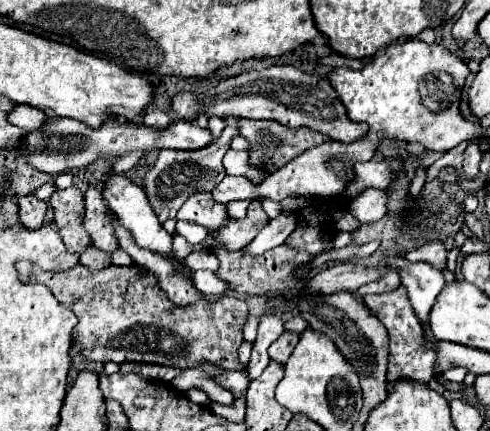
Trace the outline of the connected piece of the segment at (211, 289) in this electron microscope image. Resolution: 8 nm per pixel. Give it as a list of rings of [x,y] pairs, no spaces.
[[[195,271],[193,281],[201,293],[225,295],[225,291],[227,291],[227,283],[223,279],[219,279],[213,271]]]

